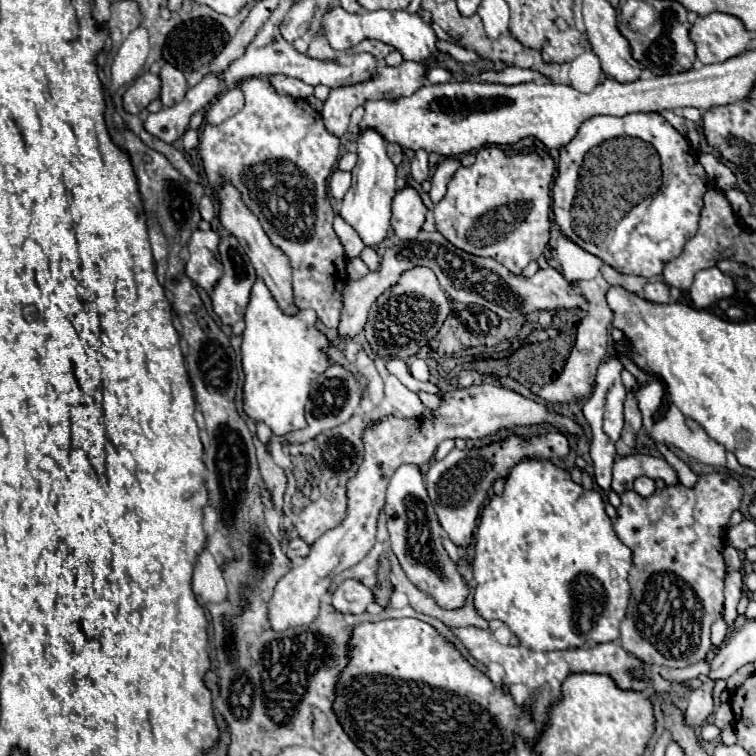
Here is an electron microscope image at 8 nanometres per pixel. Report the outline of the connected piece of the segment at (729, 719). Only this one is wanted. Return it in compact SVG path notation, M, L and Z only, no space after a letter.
M722 703L714 712L714 724L721 730L731 727L734 721L734 714L729 703Z

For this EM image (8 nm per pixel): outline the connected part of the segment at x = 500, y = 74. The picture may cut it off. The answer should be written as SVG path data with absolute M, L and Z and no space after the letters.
M504 68L504 70L482 70L478 74L478 80L482 82L500 82L500 84L522 84L544 78L542 74L534 70L522 70L522 68Z

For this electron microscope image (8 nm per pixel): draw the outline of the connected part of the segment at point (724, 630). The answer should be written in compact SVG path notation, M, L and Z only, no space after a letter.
M718 618L714 624L712 624L712 644L714 646L720 646L728 636L728 624L724 622L724 618Z

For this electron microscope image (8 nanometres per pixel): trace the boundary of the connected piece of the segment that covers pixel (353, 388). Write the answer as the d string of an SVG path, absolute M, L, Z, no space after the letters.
M332 364L324 374L318 376L316 386L314 386L314 390L312 390L312 394L308 398L308 404L306 404L308 428L298 430L298 432L288 432L284 436L272 436L272 442L280 442L282 446L284 444L302 444L302 442L308 442L308 440L316 438L318 434L344 424L356 412L356 408L360 406L360 400L362 400L362 386L356 380L356 376L348 368L344 368L340 364Z

